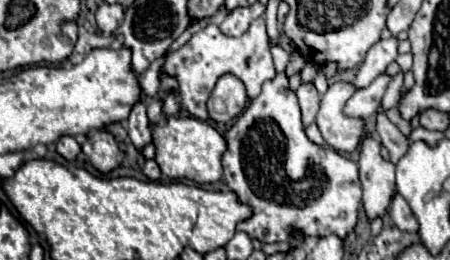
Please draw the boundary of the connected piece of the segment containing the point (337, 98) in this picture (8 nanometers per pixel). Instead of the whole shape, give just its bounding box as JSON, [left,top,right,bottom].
[316,81,364,151]

